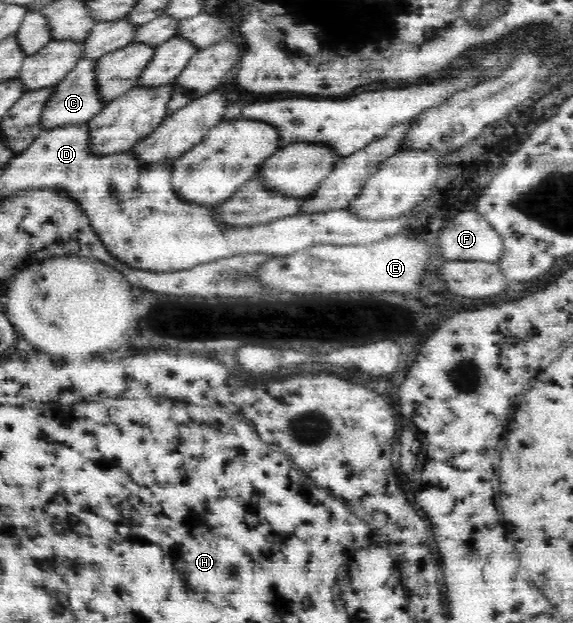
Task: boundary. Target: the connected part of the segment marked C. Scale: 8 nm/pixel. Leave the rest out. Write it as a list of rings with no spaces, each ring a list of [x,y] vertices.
[[[82,57],[63,78],[56,87],[54,87],[53,96],[44,106],[42,112],[42,130],[54,128],[56,125],[63,124],[84,124],[102,110],[105,103],[101,100],[98,88],[96,86],[96,59]]]

